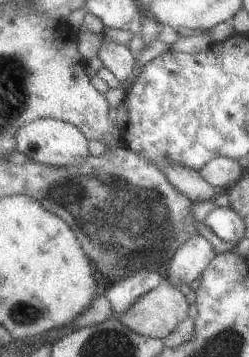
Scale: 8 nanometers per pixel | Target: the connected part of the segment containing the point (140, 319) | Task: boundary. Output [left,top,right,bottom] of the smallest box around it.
[118,281,189,340]

